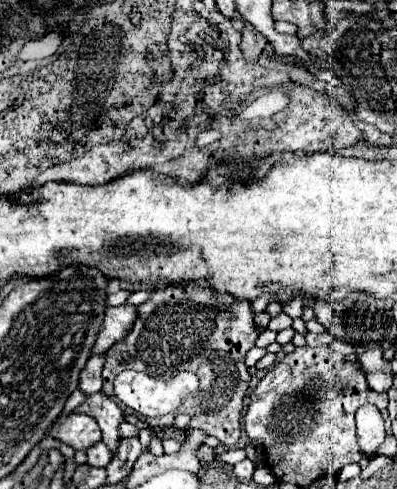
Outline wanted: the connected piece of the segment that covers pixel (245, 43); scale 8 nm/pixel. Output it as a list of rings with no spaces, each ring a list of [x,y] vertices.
[[[244,24],[244,30],[242,30],[242,42],[240,42],[240,50],[244,54],[244,60],[246,62],[258,62],[264,46],[266,46],[268,40],[264,40],[264,36],[260,36],[254,28],[248,28],[248,24]]]

